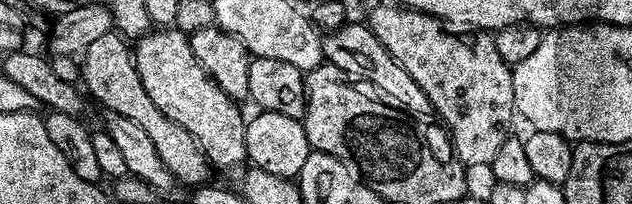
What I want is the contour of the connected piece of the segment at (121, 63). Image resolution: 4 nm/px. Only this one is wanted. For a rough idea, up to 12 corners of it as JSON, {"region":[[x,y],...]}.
{"region":[[113,32],[80,57],[80,83],[131,118],[176,181],[200,186],[211,165],[143,90]]}

